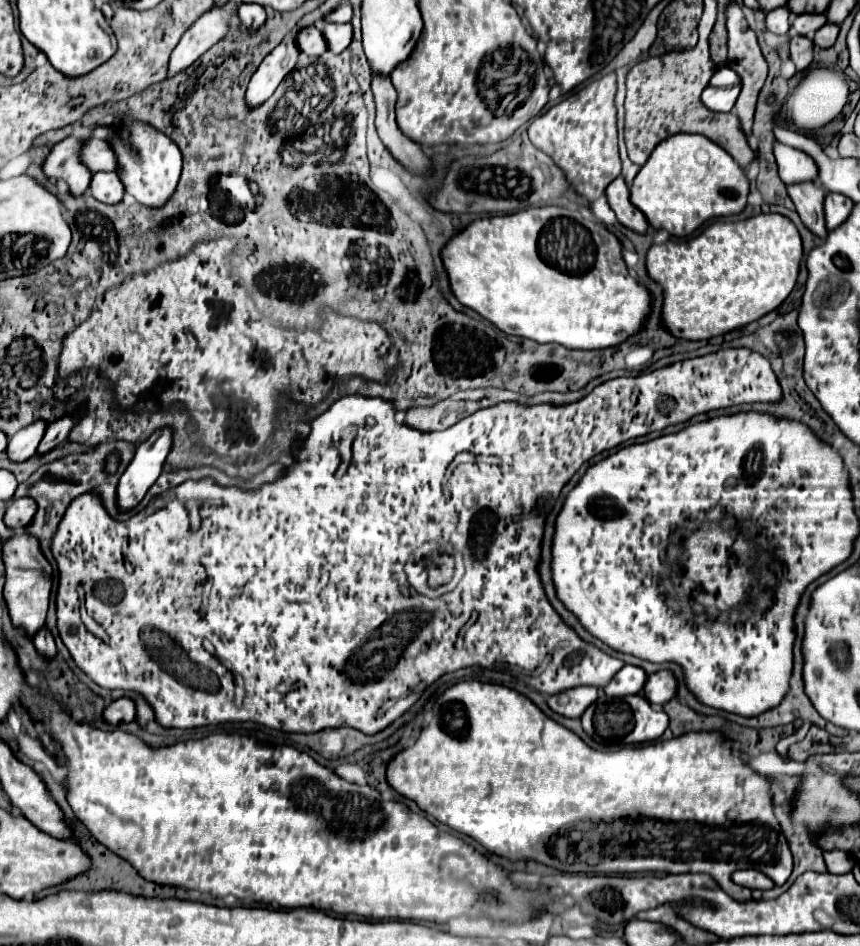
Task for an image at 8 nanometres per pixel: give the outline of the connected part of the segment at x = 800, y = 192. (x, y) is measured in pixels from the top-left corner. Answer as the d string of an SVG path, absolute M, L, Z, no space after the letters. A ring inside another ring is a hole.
M816 183L788 185L788 195L792 197L802 223L820 237L820 228L825 226L824 189Z

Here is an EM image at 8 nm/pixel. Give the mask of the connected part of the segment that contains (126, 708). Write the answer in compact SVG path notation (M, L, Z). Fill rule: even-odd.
M122 697L118 701L112 701L104 709L104 721L108 725L124 725L124 723L130 723L134 717L136 717L134 703L130 699L126 699L126 697Z

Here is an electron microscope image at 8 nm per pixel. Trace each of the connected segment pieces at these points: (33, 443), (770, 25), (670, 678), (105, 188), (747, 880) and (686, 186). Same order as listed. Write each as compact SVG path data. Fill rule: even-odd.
M36 419L32 423L28 423L26 427L22 427L10 441L8 441L8 457L12 461L26 461L28 457L32 457L38 449L38 443L42 441L42 435L46 433L46 421L44 419Z
M778 7L766 13L766 29L776 35L786 35L790 29L790 11L788 7Z
M670 669L652 673L644 685L644 697L650 703L660 703L660 705L676 697L676 691L678 691L678 681Z
M94 173L92 181L90 181L90 193L92 197L96 197L102 203L120 203L122 201L122 181L118 179L116 173Z
M736 871L734 873L734 883L742 885L742 887L748 887L748 889L772 889L774 883L772 879L768 879L766 875L758 873L758 871Z
M676 133L656 145L646 165L634 177L630 199L638 209L642 209L642 213L646 215L652 227L662 227L676 237L686 237L712 217L726 217L726 215L740 213L746 207L748 191L750 191L750 181L746 173L740 169L740 165L734 159L730 159L726 151L722 151L722 147L714 145L704 135Z

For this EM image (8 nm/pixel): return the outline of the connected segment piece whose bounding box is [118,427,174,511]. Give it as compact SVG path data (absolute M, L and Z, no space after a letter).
M162 427L150 435L148 441L140 443L136 455L118 483L118 507L128 511L136 507L146 491L156 483L160 473L164 471L166 457L172 451L174 431L170 427Z

